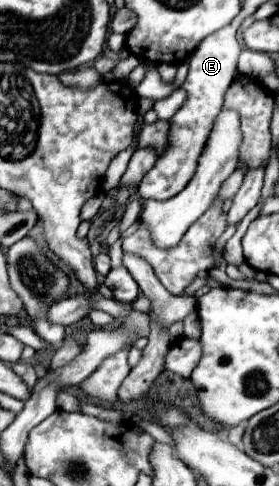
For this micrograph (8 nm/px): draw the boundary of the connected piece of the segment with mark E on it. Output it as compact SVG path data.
M235 17L227 27L221 31L205 37L201 45L195 49L195 53L189 59L189 75L183 83L183 89L187 91L187 99L183 107L171 117L169 125L169 143L165 151L159 155L155 165L145 173L145 177L139 183L139 197L141 199L171 199L189 183L189 179L195 173L197 167L197 157L203 151L203 145L207 141L207 135L211 131L211 123L215 115L223 109L223 97L229 85L233 83L233 73L237 69L237 59L239 59L239 45L235 41L235 31L239 29L241 19Z

